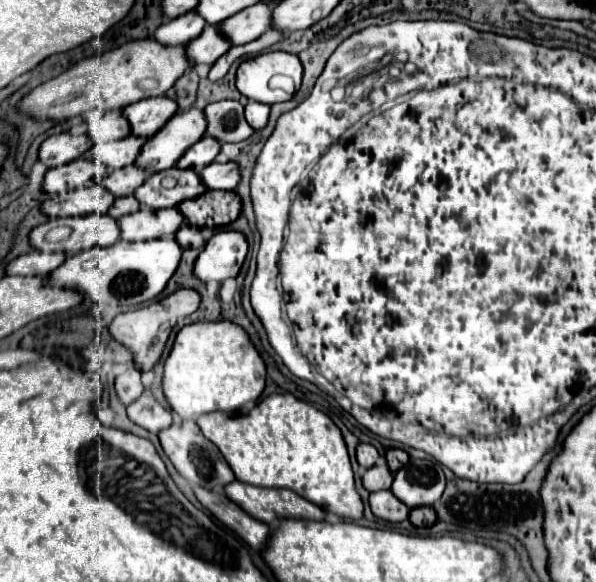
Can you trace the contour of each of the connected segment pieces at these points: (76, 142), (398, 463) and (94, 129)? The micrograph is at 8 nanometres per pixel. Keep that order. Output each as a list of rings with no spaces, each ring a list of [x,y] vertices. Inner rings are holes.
[[[60,133],[60,135],[48,137],[40,145],[38,159],[46,167],[58,167],[58,165],[64,165],[64,163],[70,163],[70,161],[82,157],[88,147],[90,147],[90,143],[88,143],[86,135],[72,137],[68,133]]]
[[[388,449],[386,451],[386,459],[388,459],[388,467],[392,469],[392,471],[398,471],[400,467],[404,467],[406,463],[408,463],[408,453],[406,451],[402,451],[402,449]]]
[[[108,111],[108,113],[94,113],[86,117],[86,135],[94,145],[124,139],[130,135],[128,121],[124,121],[122,111]]]

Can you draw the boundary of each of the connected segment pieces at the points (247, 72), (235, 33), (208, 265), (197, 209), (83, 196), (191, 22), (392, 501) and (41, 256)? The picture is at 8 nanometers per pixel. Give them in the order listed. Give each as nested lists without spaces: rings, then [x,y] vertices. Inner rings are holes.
[[[270,51],[248,61],[242,61],[236,73],[236,87],[238,91],[254,101],[260,103],[278,103],[288,101],[290,95],[286,91],[274,91],[268,87],[272,75],[286,75],[300,87],[302,79],[302,63],[296,55],[284,51]]]
[[[256,3],[226,21],[216,23],[220,35],[224,35],[232,45],[244,45],[258,39],[264,31],[268,31],[268,17],[272,15],[272,7],[268,3]]]
[[[238,231],[216,233],[194,263],[194,277],[202,283],[222,283],[236,277],[248,251],[246,237]]]
[[[206,191],[196,199],[182,201],[178,211],[198,229],[224,227],[238,219],[240,197],[234,191]]]
[[[82,185],[80,189],[72,189],[70,193],[62,193],[60,197],[46,199],[40,211],[46,217],[74,217],[88,213],[106,213],[108,205],[112,205],[114,197],[98,185]]]
[[[186,13],[178,19],[172,19],[168,23],[162,23],[150,39],[158,41],[160,45],[188,45],[192,39],[196,39],[202,29],[206,27],[206,21],[202,17],[196,17],[196,13]]]
[[[390,489],[370,493],[370,507],[376,517],[390,523],[400,523],[408,519],[408,513],[410,513],[410,509]]]
[[[30,251],[12,259],[6,267],[6,275],[48,275],[62,263],[62,253]]]

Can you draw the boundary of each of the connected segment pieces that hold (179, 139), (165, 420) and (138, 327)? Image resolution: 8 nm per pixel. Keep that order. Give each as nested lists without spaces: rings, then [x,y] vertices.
[[[178,111],[164,129],[146,139],[134,165],[144,169],[148,175],[174,167],[184,151],[204,135],[204,129],[204,111]]]
[[[148,391],[144,393],[144,397],[140,397],[140,401],[134,401],[128,407],[128,417],[150,433],[160,433],[162,429],[172,425],[170,411],[166,411]]]
[[[180,289],[174,295],[158,301],[158,303],[152,303],[148,307],[140,307],[140,309],[134,309],[134,311],[118,315],[110,323],[108,329],[110,329],[110,335],[112,335],[114,341],[122,343],[126,349],[132,351],[132,355],[134,355],[134,367],[140,373],[144,373],[144,371],[150,371],[154,367],[154,363],[160,359],[162,349],[166,345],[166,339],[168,339],[172,327],[176,325],[176,319],[192,315],[198,309],[198,305],[200,305],[200,295],[196,291],[192,291],[192,289]]]

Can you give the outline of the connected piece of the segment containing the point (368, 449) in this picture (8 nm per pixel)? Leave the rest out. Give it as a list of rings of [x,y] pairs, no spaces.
[[[360,443],[360,445],[356,447],[356,459],[358,459],[360,467],[368,469],[368,467],[372,467],[372,465],[376,463],[378,451],[376,451],[372,445],[368,445],[368,443]]]

